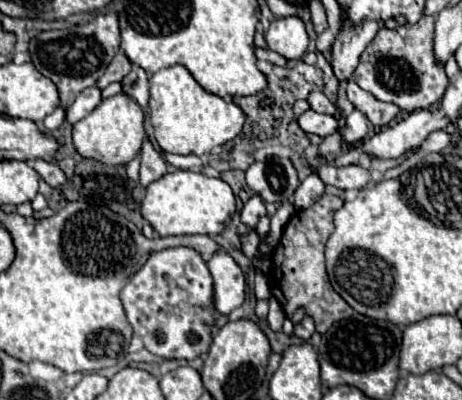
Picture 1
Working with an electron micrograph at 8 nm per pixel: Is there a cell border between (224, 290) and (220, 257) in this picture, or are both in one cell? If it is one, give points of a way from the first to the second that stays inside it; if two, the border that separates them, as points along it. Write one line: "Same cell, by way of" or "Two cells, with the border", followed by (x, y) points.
Same cell, by way of (226, 274)

